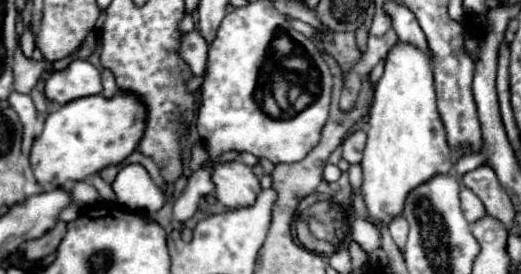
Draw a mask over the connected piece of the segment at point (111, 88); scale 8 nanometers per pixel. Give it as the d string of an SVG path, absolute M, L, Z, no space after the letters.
M103 69L101 71L101 77L103 77L103 97L107 97L107 99L115 97L119 93L119 89L117 89L117 83L115 83L113 73L109 73L107 69Z

